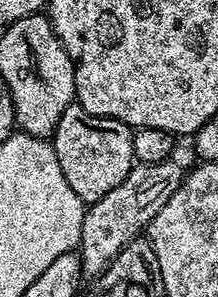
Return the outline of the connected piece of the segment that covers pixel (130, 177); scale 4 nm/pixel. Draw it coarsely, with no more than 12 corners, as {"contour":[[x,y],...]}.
{"contour":[[136,163],[87,206],[78,246],[99,278],[147,230],[185,176]]}

